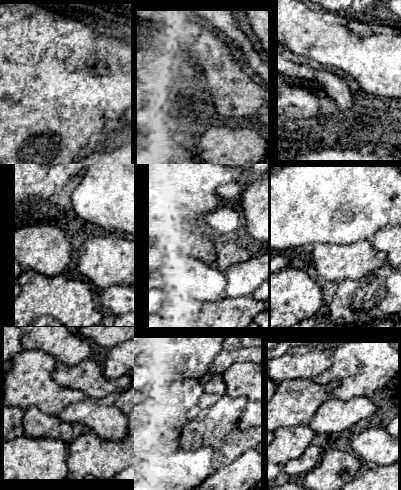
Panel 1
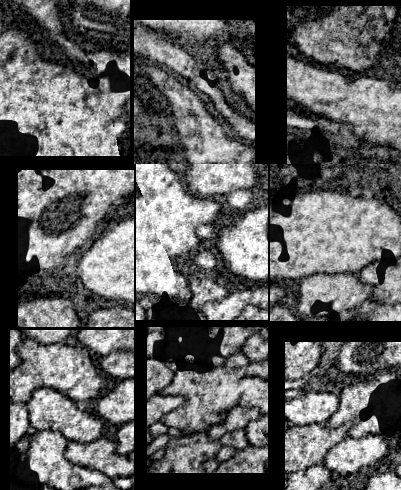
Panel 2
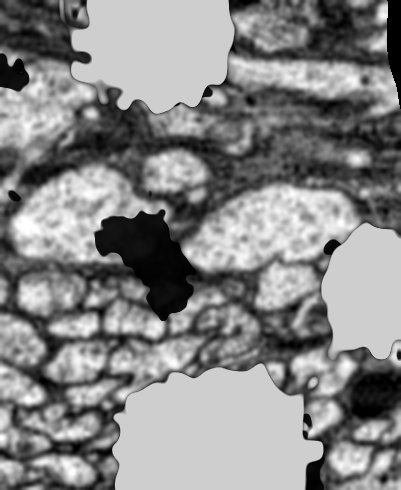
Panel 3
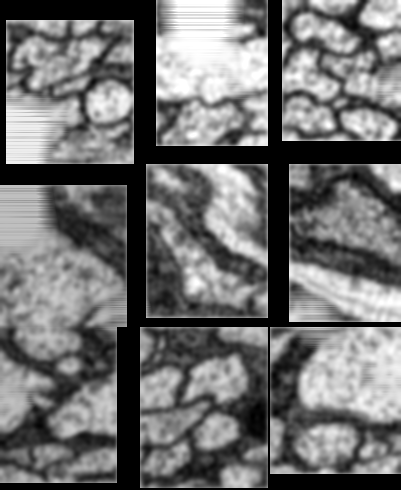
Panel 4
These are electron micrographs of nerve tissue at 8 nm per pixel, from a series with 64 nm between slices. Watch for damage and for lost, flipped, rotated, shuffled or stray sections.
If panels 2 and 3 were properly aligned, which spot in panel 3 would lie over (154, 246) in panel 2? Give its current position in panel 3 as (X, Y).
(88, 218)

